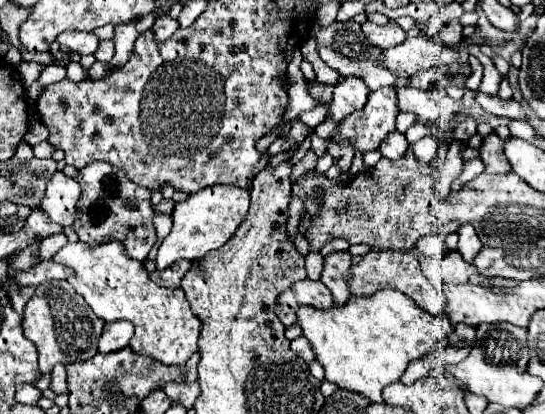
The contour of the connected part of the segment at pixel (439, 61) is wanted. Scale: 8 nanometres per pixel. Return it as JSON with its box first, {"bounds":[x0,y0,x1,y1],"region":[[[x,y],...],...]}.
{"bounds":[381,37,459,77],"region":[[[427,37],[405,39],[401,45],[381,51],[381,65],[397,73],[397,77],[411,77],[417,71],[431,69],[437,65],[451,65],[457,61],[459,53],[455,49],[441,49]]]}

